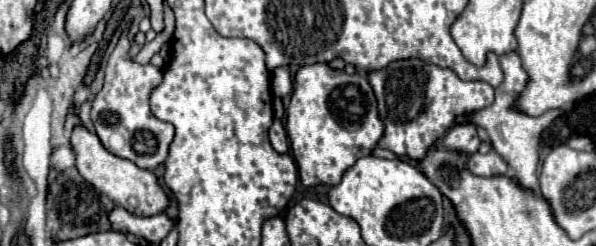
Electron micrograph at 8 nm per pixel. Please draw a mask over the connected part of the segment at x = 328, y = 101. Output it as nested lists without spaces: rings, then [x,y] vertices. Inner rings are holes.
[[[309,64],[295,72],[285,130],[301,184],[307,188],[319,184],[337,186],[341,174],[353,166],[357,158],[371,154],[385,134],[375,92],[367,76],[333,70],[327,64]]]

